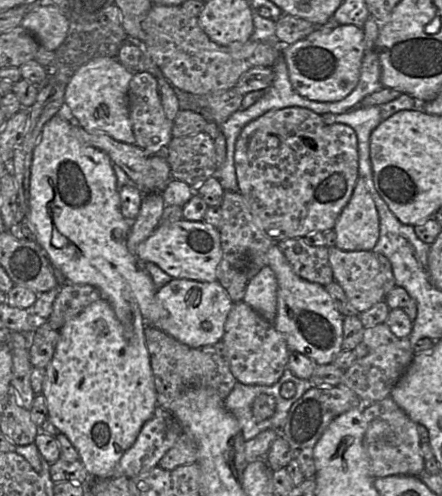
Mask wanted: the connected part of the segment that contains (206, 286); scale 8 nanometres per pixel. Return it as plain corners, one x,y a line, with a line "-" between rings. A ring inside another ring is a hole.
172,278
165,286
157,289
156,299
167,311
167,317
156,321
154,327
191,348
213,345
222,340
233,302
218,281
199,282

